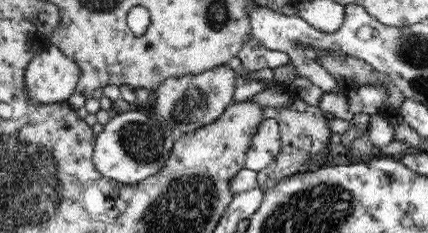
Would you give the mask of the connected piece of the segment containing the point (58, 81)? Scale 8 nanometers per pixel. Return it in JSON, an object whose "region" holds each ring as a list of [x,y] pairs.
{"region":[[[48,45],[26,68],[26,89],[40,103],[67,102],[80,79],[80,67],[59,47]]]}

